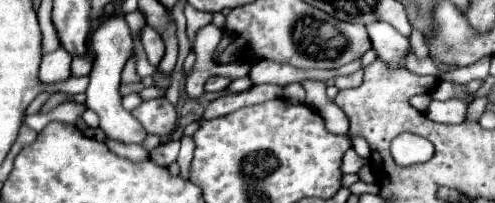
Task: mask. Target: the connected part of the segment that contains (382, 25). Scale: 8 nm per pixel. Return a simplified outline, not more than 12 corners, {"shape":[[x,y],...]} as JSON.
{"shape":[[387,22],[367,26],[377,58],[405,68],[409,38]]}

